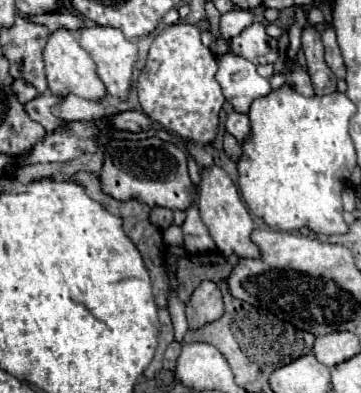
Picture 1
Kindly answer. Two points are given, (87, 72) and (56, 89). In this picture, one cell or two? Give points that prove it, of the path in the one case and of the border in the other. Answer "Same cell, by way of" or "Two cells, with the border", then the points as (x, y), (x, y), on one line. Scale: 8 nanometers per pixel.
Same cell, by way of (73, 89)

